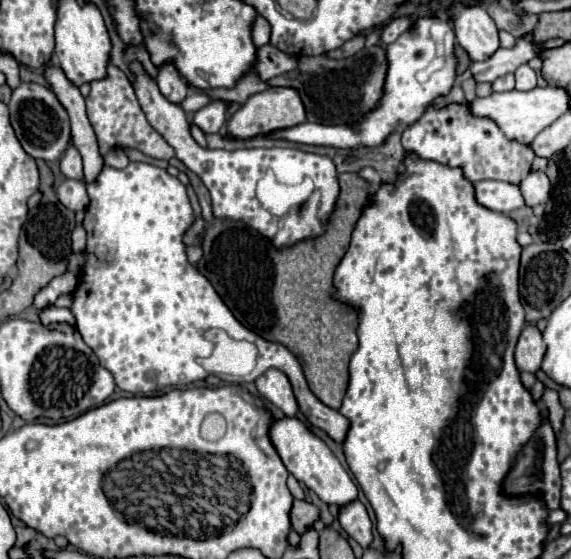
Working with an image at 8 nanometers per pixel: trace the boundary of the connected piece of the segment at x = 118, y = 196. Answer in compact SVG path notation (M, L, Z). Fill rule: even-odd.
M130 162L122 170L104 166L98 178L86 184L86 190L90 196L84 210L88 242L80 284L74 272L54 276L34 296L34 308L52 306L58 296L76 290L70 306L76 318L76 330L94 350L102 368L114 376L116 386L136 396L150 396L166 386L188 386L204 380L208 372L200 364L204 359L198 358L210 356L214 348L204 338L204 332L208 330L206 336L210 337L212 330L219 330L212 328L226 330L236 340L256 344L258 364L246 376L218 376L221 380L239 385L254 382L270 368L282 370L290 378L306 420L324 430L334 442L344 444L350 428L348 418L316 400L296 356L282 344L272 344L244 328L222 302L210 280L188 262L182 236L192 226L194 212L186 186L176 176L142 162Z

